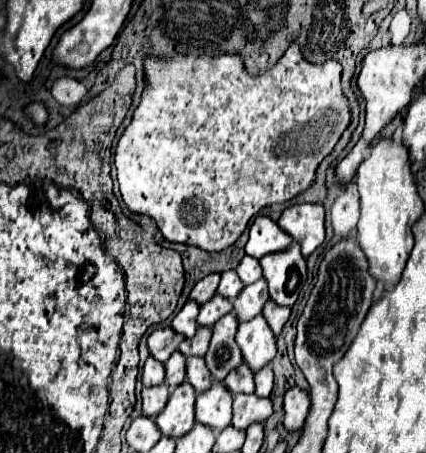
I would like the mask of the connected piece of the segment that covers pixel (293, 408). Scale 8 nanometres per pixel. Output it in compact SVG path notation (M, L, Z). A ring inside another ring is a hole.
M297 385L291 387L285 393L285 417L283 417L283 425L285 425L285 429L289 433L299 431L305 425L305 419L309 415L309 407L311 407L311 401L309 401L307 391L299 389Z

